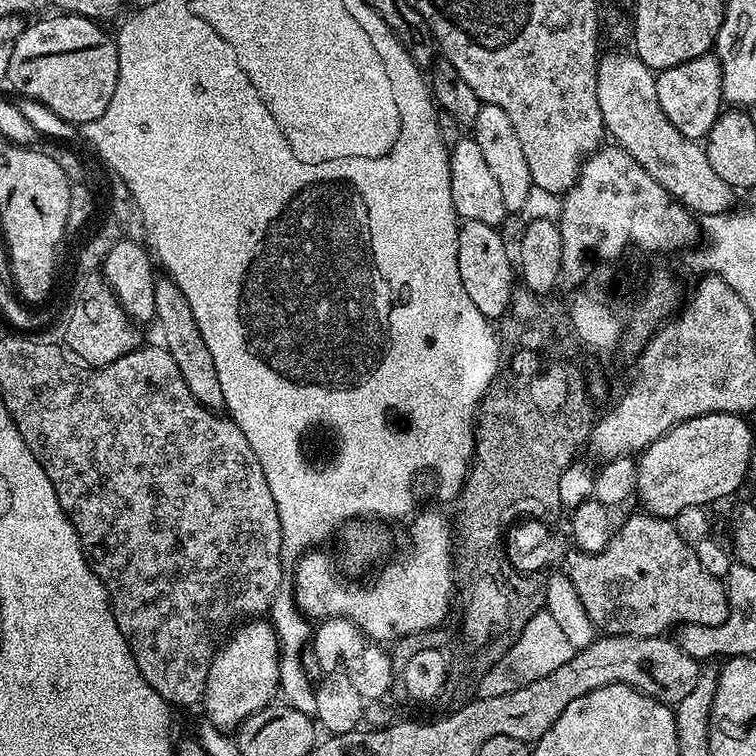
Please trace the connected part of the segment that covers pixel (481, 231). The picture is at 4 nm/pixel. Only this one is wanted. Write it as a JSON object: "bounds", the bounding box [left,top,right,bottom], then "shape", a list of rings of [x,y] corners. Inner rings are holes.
{"bounds":[458,221,514,322],"shape":[[[463,221],[458,234],[458,274],[466,294],[474,301],[474,306],[482,310],[486,319],[496,322],[508,308],[514,287],[514,260],[508,257],[508,248],[500,237],[501,229],[486,226],[486,222]]]}

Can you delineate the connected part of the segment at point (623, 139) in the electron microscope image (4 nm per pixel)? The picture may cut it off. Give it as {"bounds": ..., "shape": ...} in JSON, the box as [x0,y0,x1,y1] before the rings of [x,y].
{"bounds":[595,53,735,217],"shape":[[[631,53],[605,54],[597,61],[595,89],[607,135],[688,211],[703,217],[729,211],[735,191],[715,173],[703,145],[680,134],[663,113],[653,69]]]}

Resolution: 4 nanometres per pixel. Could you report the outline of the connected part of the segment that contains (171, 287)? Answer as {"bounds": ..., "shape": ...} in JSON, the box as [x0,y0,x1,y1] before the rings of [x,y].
{"bounds":[154,278,224,410],"shape":[[[160,278],[154,286],[155,319],[160,322],[160,332],[164,335],[163,347],[168,349],[170,358],[182,370],[182,378],[186,386],[190,386],[190,394],[202,402],[202,406],[213,410],[224,408],[222,382],[218,382],[218,370],[214,370],[214,358],[210,358],[210,350],[206,346],[206,338],[202,338],[202,330],[198,330],[198,322],[194,322],[194,310],[190,310],[190,302],[173,280]]]}

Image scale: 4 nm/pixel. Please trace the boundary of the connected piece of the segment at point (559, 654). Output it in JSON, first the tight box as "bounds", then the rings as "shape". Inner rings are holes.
{"bounds":[476,608,576,699],"shape":[[[543,608],[526,622],[522,634],[519,635],[507,654],[484,672],[476,687],[476,697],[482,699],[508,696],[514,690],[532,681],[537,681],[539,678],[544,678],[551,671],[564,666],[573,657],[575,651],[576,649],[570,644],[552,614]]]}

